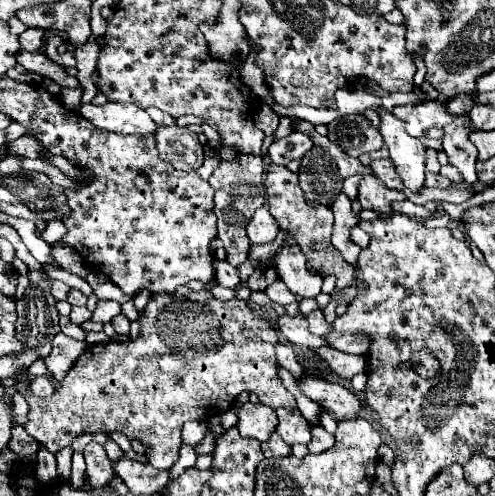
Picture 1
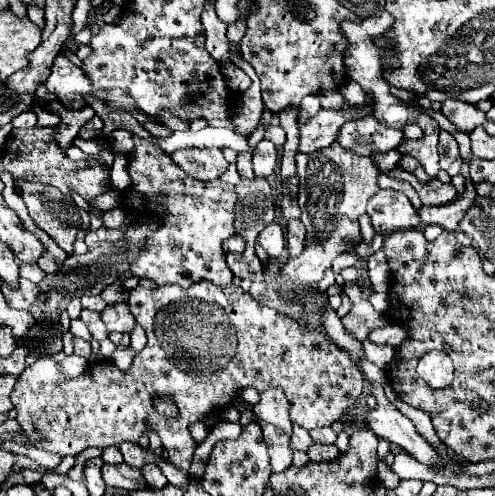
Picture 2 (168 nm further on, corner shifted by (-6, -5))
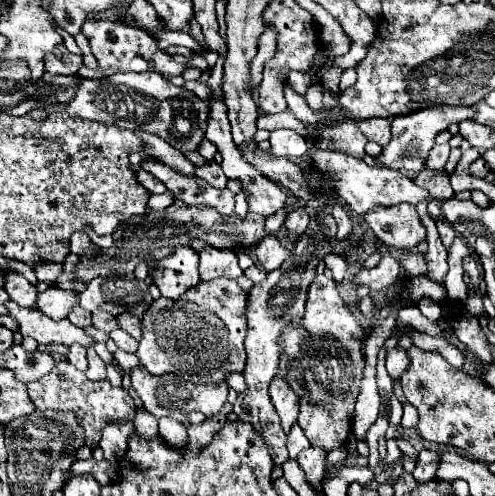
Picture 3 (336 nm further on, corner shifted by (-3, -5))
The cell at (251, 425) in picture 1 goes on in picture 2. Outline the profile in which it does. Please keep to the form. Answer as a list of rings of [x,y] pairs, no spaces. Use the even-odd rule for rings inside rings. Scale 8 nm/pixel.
[[[269,388],[261,392],[261,400],[255,404],[255,422],[269,422],[291,434],[291,420],[289,420],[289,400],[283,390]]]

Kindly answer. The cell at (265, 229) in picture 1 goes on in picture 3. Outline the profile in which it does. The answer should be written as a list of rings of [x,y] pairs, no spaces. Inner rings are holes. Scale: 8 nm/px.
[[[264,236],[260,240],[260,246],[256,246],[256,258],[264,270],[276,270],[282,266],[282,262],[290,256],[284,246],[280,246],[280,240],[276,236]]]

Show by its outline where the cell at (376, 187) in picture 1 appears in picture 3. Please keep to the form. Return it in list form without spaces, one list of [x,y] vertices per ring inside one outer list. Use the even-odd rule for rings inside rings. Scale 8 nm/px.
[[[402,202],[400,206],[376,206],[372,214],[364,214],[366,224],[384,246],[394,250],[412,250],[426,238],[416,208]]]

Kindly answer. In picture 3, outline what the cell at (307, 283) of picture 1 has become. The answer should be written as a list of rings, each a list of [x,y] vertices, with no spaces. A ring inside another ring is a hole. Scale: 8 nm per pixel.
[[[294,208],[286,214],[286,222],[284,228],[288,230],[288,234],[292,234],[292,238],[300,236],[308,226],[308,214],[302,208]]]

